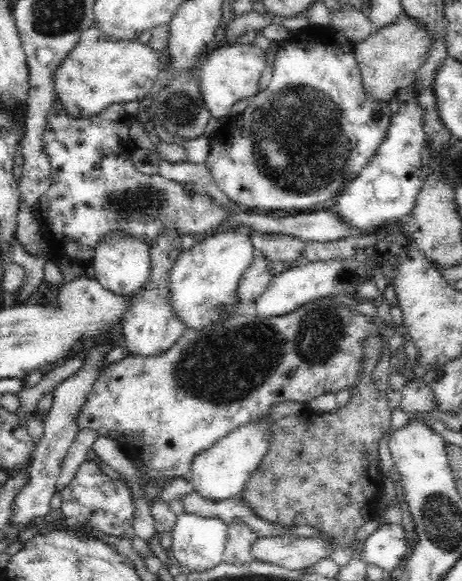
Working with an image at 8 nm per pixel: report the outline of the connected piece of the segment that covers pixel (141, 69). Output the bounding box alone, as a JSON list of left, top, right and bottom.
[55,22,163,117]

